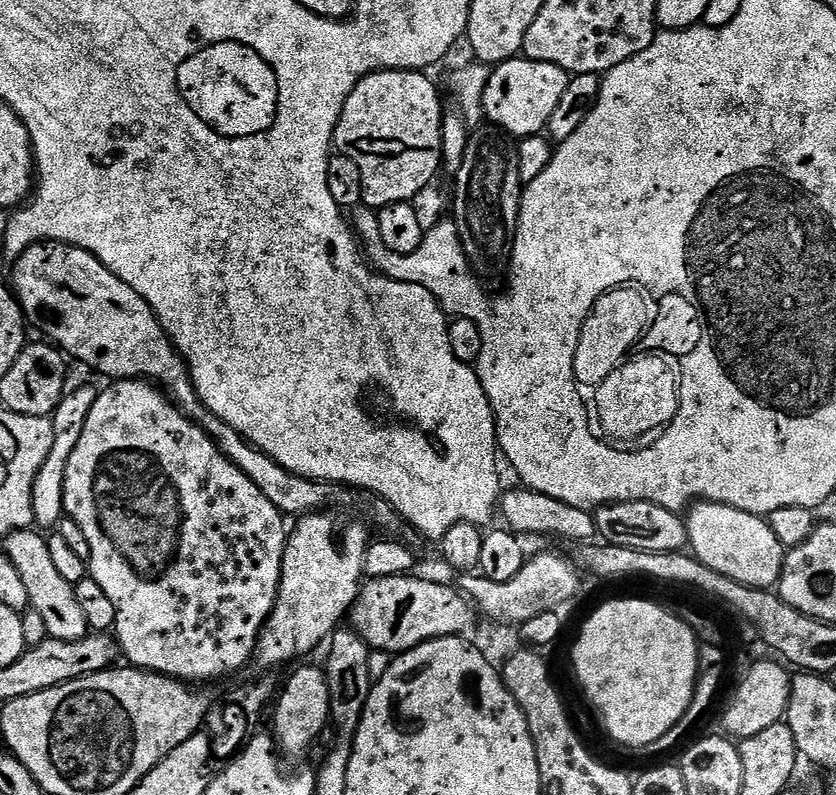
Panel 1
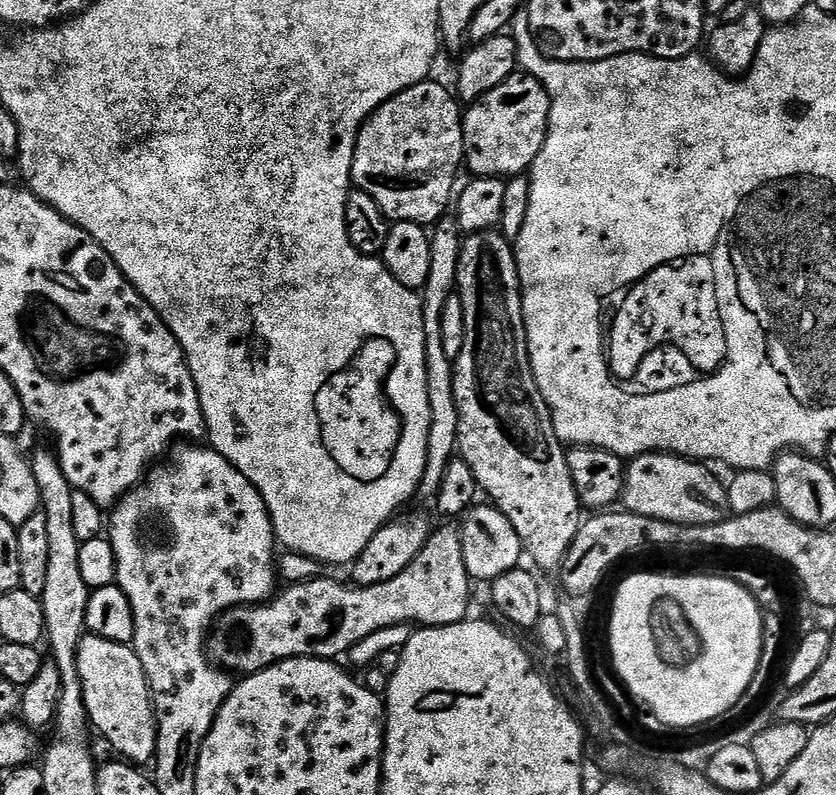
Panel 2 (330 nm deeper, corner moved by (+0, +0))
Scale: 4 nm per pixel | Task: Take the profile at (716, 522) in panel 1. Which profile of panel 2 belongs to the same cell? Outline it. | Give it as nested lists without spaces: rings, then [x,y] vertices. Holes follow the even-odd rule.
[[[647,452],[644,456],[631,457],[624,474],[622,504],[625,509],[639,516],[658,518],[675,524],[717,524],[728,519],[728,490],[725,481],[719,480],[704,462],[687,460],[671,452]]]

